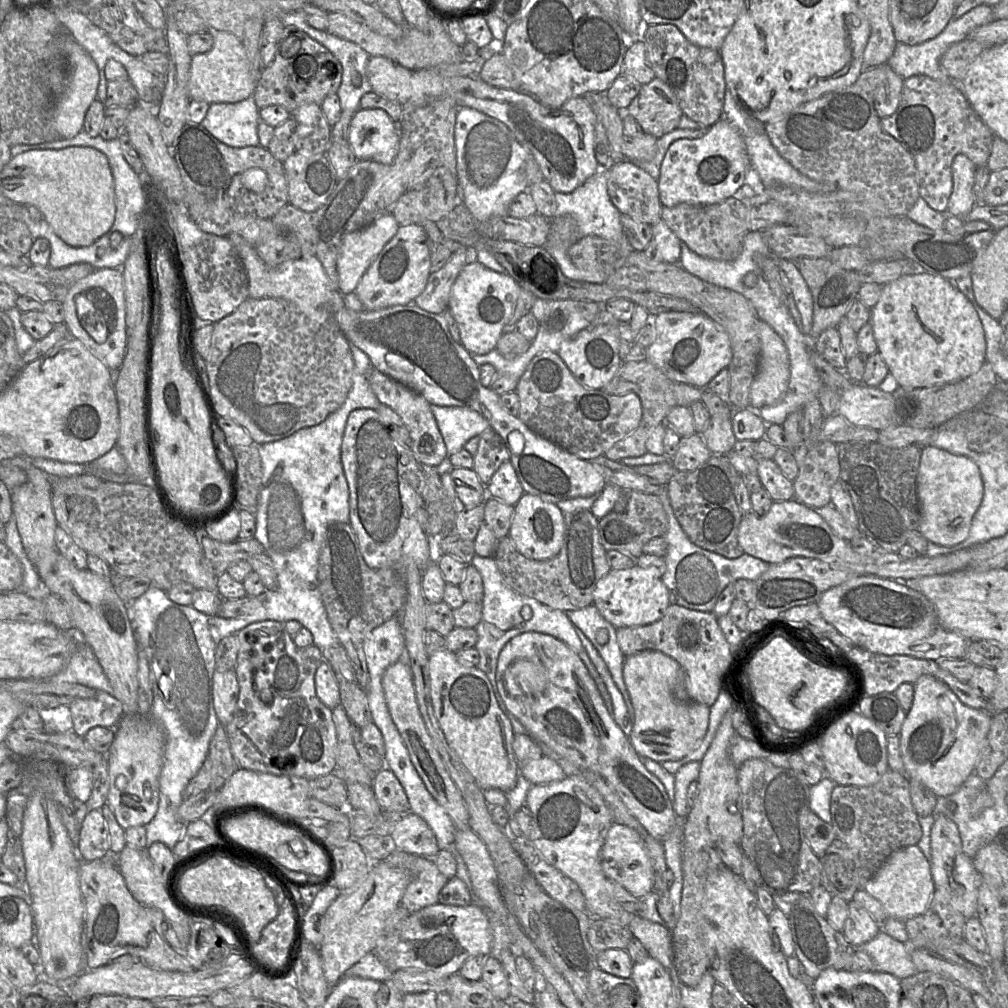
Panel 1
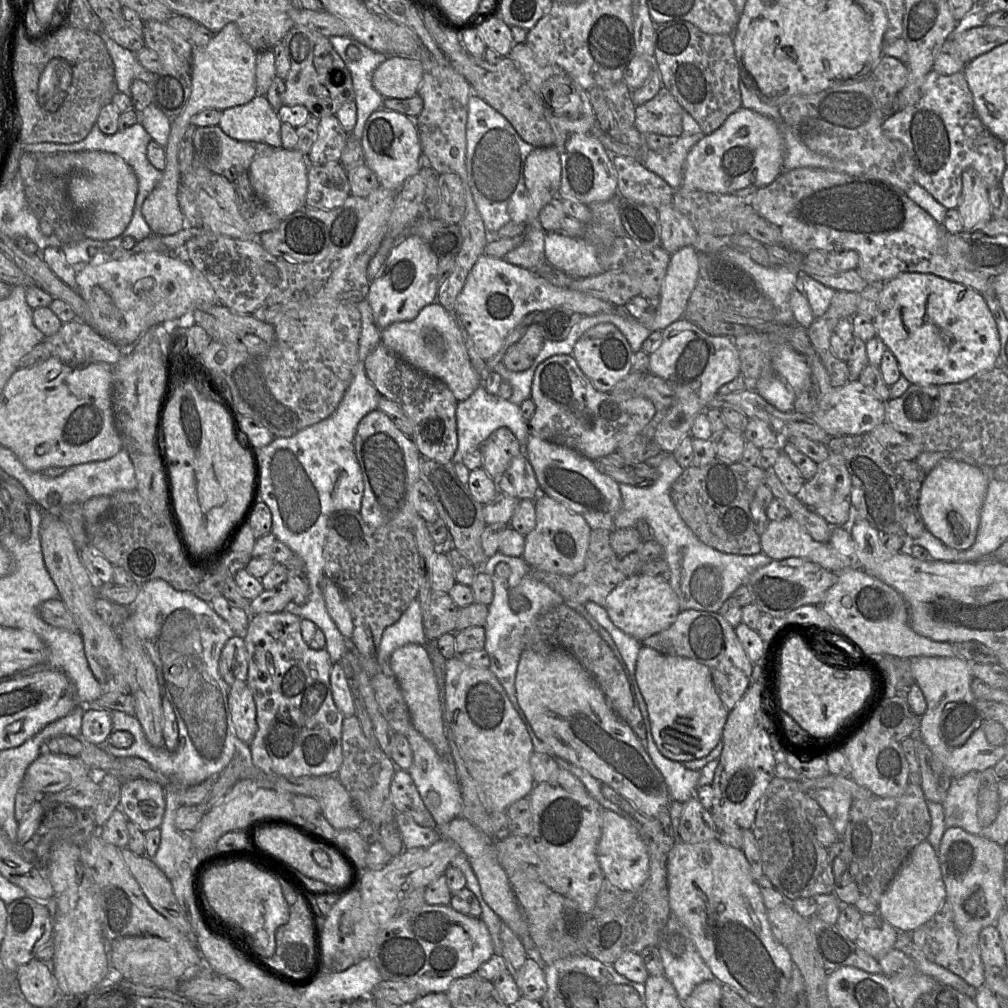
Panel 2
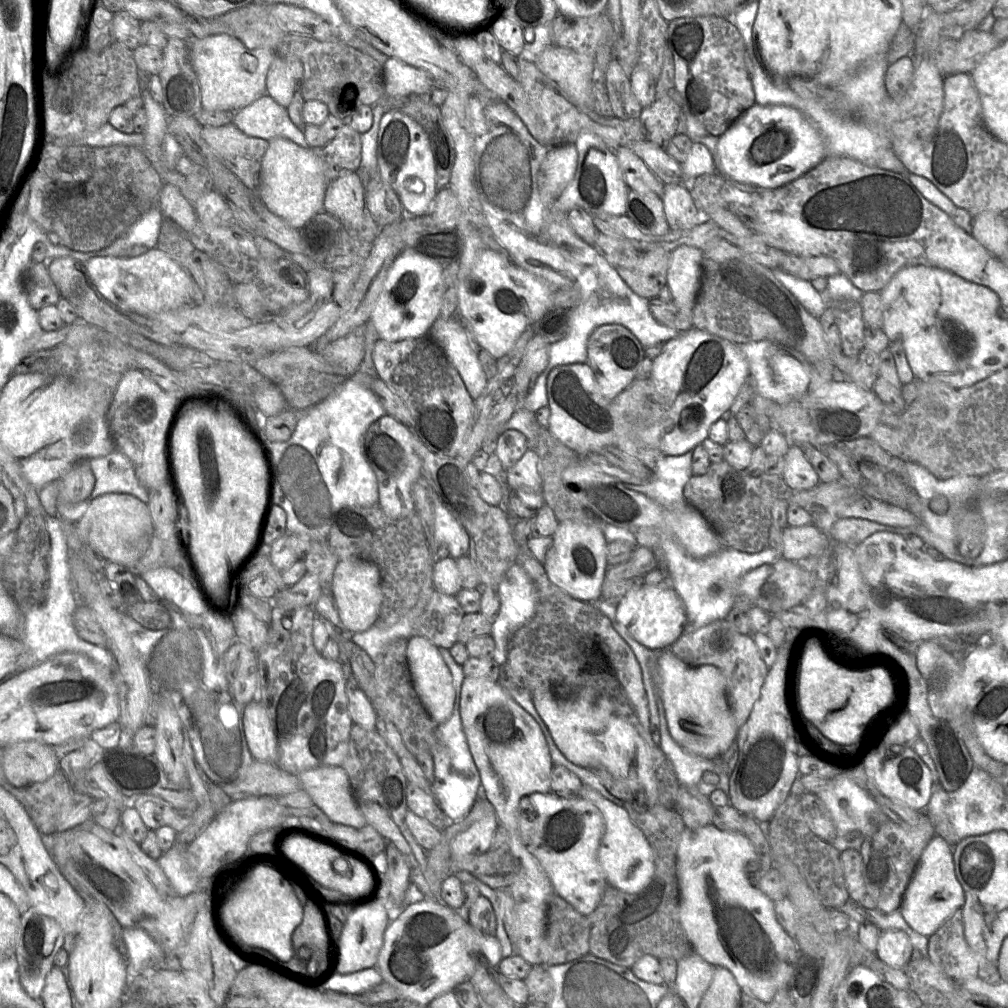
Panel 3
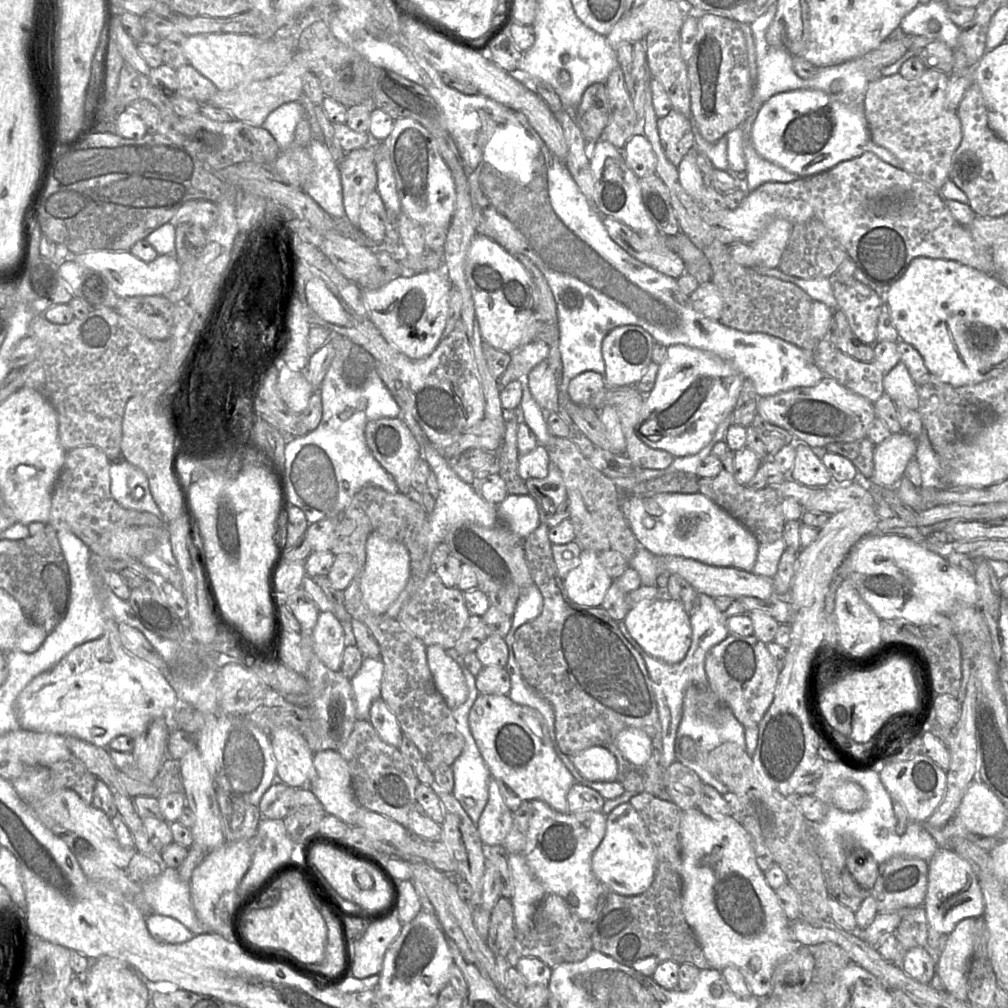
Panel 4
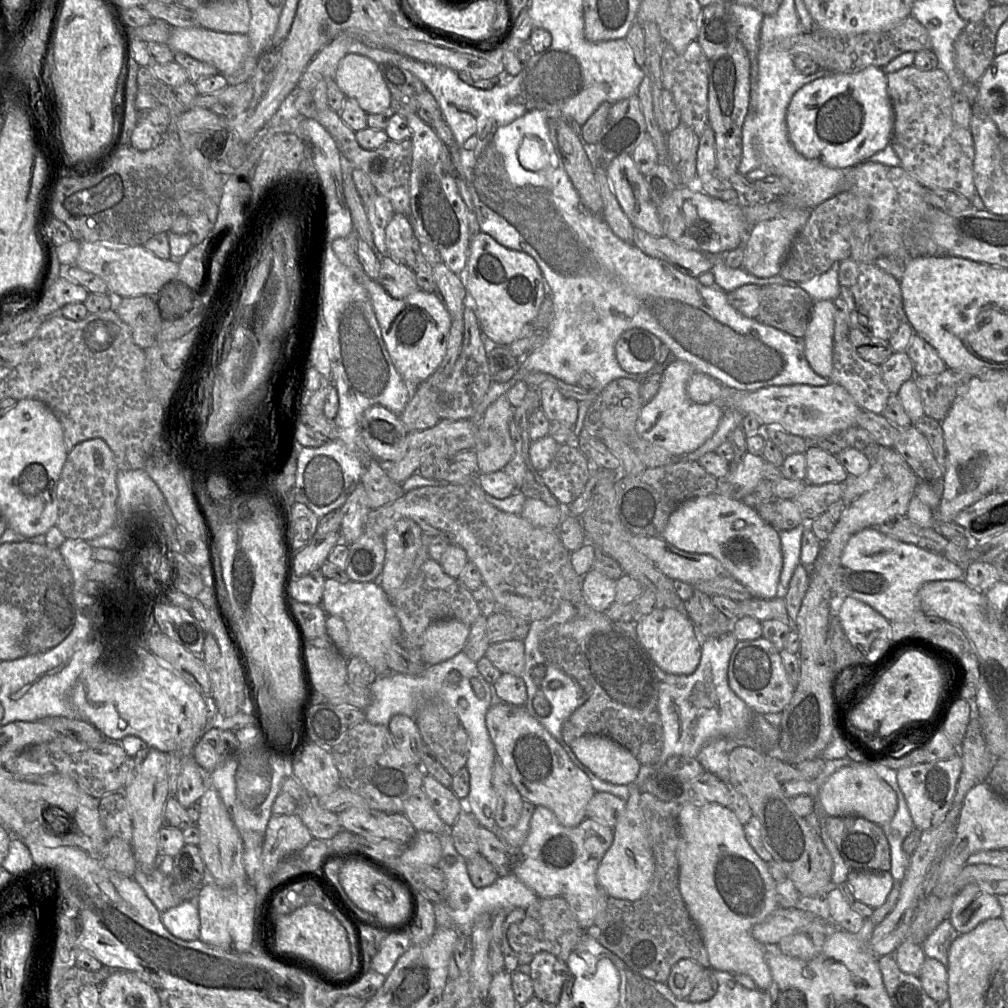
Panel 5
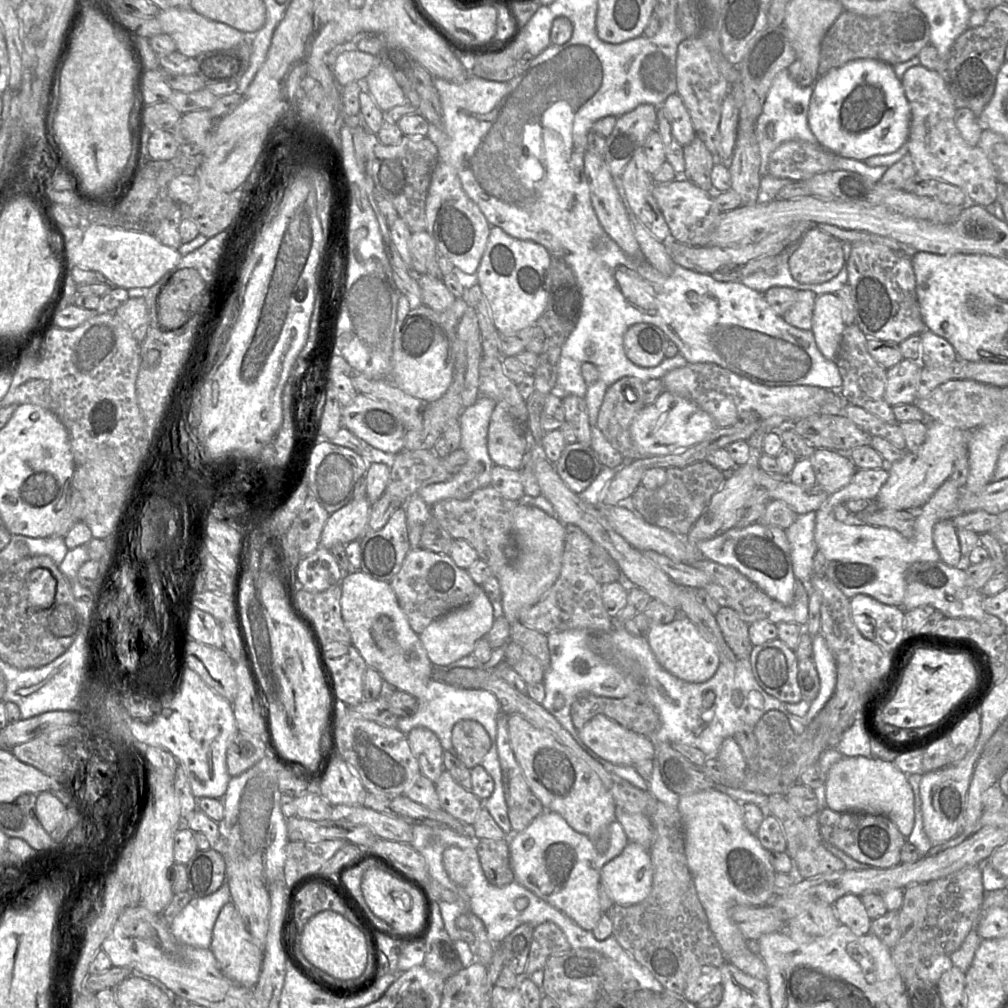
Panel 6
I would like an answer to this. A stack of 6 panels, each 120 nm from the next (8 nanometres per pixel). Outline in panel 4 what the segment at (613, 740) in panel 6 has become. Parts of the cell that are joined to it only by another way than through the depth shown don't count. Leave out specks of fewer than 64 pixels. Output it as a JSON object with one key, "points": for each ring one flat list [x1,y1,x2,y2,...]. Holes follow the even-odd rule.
{"points":[[591,746,576,755,572,761,580,773,593,782,615,782,618,779,616,756,604,746]]}

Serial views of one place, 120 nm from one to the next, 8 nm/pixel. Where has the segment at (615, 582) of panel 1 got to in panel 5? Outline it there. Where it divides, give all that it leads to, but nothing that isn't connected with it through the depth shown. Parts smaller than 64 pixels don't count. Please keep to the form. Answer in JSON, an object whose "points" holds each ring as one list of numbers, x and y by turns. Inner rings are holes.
{"points":[[665,607,638,617,634,624,639,641,661,669,679,675,692,674,696,670,701,658,701,636,684,613]]}

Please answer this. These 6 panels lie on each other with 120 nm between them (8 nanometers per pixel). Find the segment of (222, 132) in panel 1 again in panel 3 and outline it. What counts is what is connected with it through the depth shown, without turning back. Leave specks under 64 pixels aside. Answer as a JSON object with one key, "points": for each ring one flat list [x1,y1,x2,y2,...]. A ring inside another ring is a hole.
{"points":[[267,94,237,110,232,123,248,136,269,142,276,138,286,138,302,147,309,147,302,129,291,121,287,108]]}

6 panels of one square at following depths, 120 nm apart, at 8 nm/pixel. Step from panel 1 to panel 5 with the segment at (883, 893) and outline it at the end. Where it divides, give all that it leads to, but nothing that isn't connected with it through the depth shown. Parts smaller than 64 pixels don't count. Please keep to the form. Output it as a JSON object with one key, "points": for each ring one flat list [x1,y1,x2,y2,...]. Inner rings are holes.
{"points":[[969,884,954,898,949,922,959,933,968,933,981,922,1001,918,1002,907,997,896,982,891,976,884]]}

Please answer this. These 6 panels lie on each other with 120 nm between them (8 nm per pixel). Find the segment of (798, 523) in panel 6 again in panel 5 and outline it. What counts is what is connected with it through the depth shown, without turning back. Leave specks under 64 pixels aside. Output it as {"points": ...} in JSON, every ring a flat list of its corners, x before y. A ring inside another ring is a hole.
{"points":[[808,522,791,530,779,531,783,555,783,567,780,575,780,591,787,589,795,569,801,564,801,540]]}

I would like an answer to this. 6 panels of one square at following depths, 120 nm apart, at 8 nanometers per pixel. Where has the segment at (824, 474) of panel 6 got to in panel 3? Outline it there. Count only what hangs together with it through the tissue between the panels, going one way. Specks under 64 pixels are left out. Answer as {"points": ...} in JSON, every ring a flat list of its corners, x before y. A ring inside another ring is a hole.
{"points":[[791,445,783,459,782,478,792,491,810,490,821,483,801,446]]}

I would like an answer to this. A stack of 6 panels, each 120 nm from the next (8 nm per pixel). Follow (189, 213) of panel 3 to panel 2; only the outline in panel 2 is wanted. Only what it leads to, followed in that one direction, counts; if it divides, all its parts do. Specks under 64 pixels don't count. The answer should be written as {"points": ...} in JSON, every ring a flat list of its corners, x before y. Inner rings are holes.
{"points":[[188,105,185,110,171,122,171,132,168,142,164,146,166,155,166,164,162,178,157,184,153,192,141,204,141,213,150,227,152,234,155,235,171,235,186,228,186,219,184,218,178,200,179,177,179,150,183,144,188,129,198,127,191,124,190,116,188,116]]}

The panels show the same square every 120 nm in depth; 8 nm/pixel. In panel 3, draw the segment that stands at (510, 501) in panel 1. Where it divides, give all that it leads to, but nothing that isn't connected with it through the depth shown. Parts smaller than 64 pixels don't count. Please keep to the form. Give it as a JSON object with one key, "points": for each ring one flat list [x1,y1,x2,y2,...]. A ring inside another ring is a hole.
{"points":[[528,449,520,460,507,470,505,480,512,489,529,488,540,491,543,478,540,462,534,449]]}

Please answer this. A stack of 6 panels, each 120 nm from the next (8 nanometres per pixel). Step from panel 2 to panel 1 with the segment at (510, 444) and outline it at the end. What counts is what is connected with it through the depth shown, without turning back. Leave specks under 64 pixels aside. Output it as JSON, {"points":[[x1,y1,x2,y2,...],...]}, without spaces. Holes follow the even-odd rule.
{"points":[[489,428,480,435,472,469,480,481,487,485,500,466,509,459,510,455,503,439,495,430]]}

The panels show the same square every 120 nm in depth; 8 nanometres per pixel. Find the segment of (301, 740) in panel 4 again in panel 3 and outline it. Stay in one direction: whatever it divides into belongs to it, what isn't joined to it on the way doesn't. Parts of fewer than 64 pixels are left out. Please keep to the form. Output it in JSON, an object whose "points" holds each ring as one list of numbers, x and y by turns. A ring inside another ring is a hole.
{"points":[[254,700,245,704,243,726,248,749,253,758,275,764,278,741,267,710]]}

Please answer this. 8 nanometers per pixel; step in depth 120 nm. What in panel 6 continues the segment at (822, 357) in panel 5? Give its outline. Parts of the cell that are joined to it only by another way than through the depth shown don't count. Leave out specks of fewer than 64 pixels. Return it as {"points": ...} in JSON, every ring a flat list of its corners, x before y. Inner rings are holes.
{"points":[[836,293,819,295,815,301,811,331,818,349,828,360,835,361,846,328,841,308]]}

